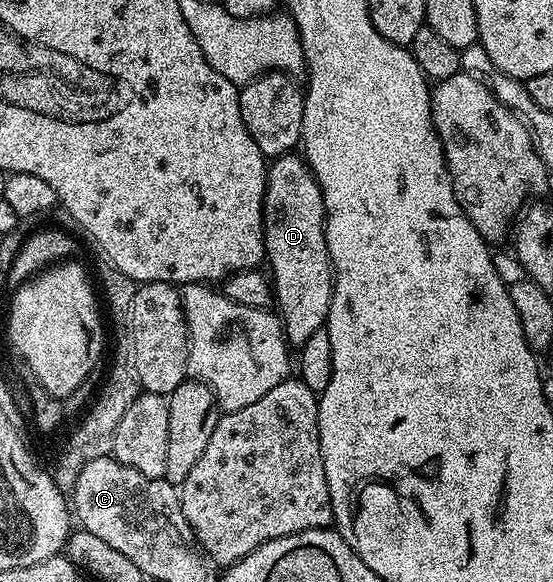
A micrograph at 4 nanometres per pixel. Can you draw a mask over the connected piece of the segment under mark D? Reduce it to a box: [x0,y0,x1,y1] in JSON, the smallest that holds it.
[262,152,334,348]

